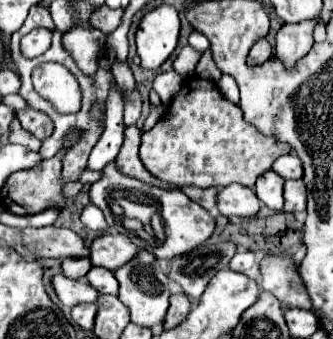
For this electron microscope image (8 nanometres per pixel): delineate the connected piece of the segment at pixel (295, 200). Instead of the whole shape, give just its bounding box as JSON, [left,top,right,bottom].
[285,181,307,211]

